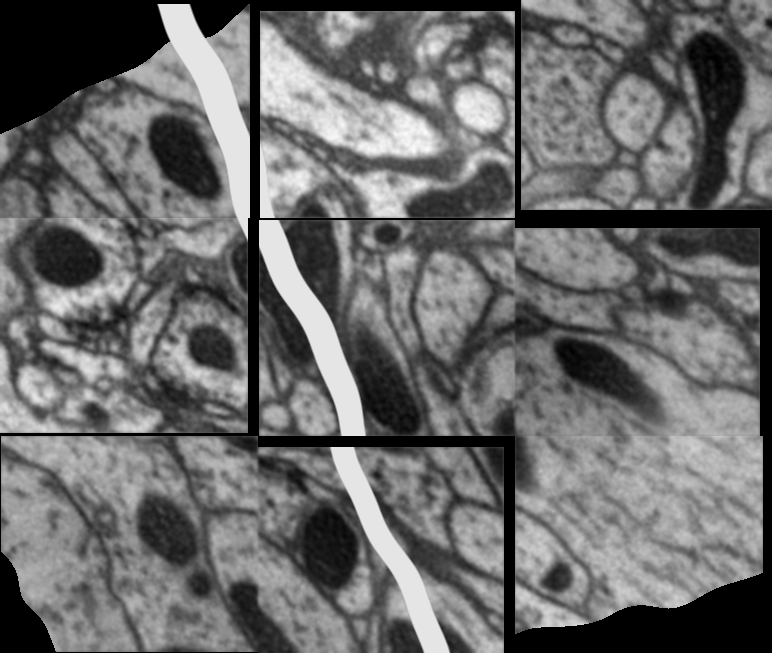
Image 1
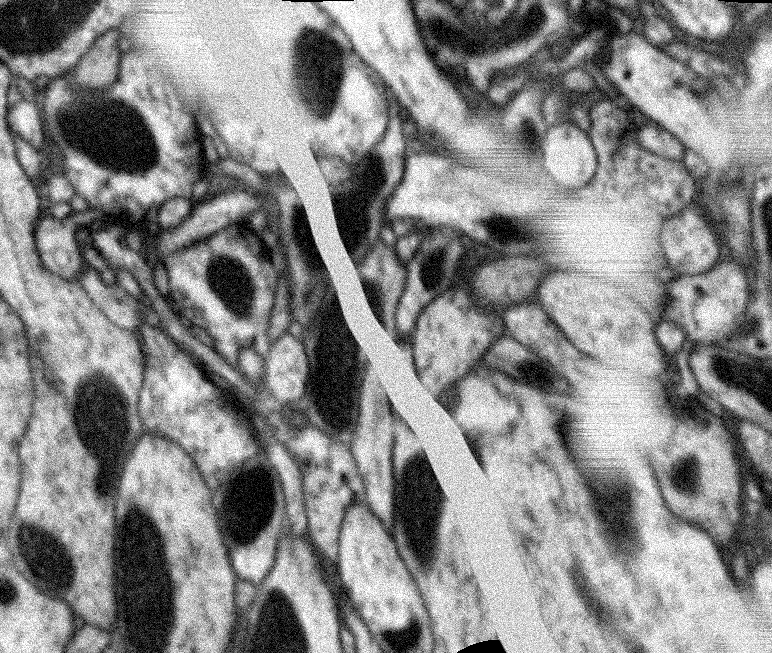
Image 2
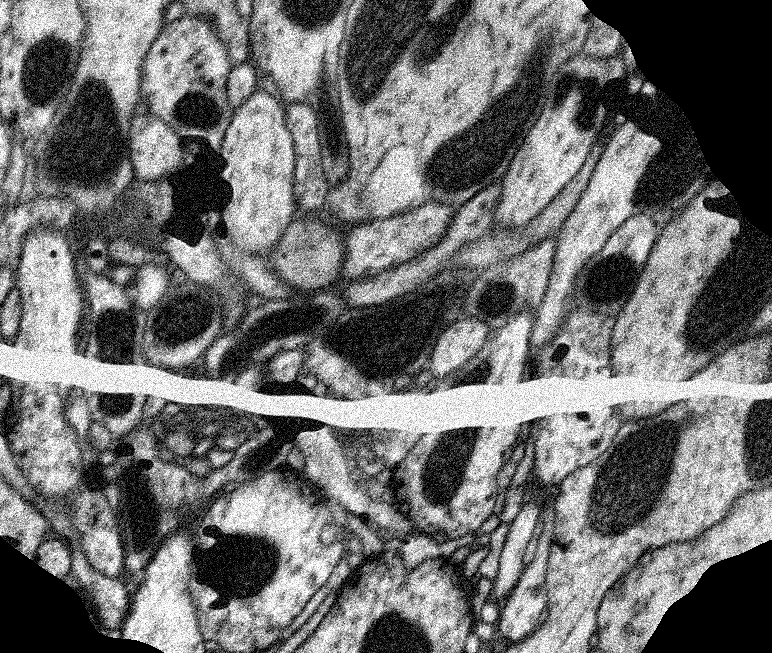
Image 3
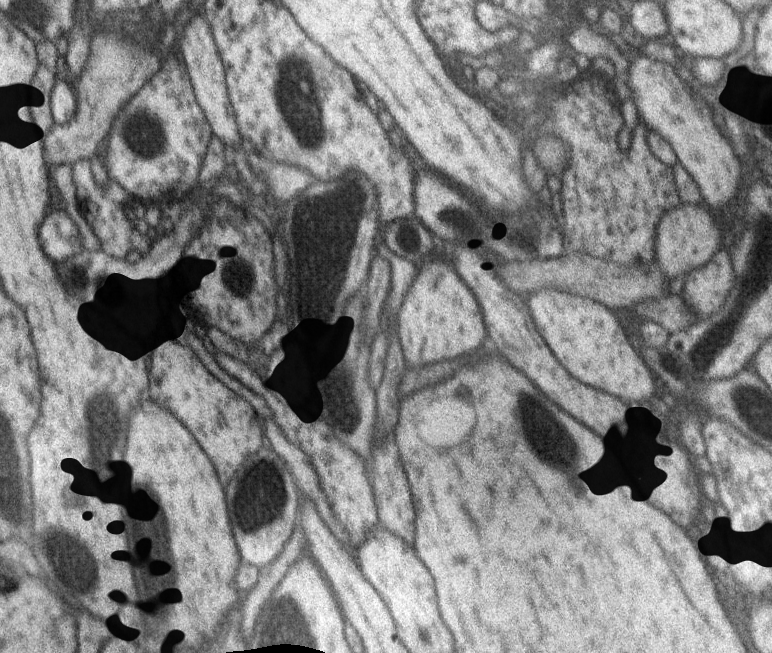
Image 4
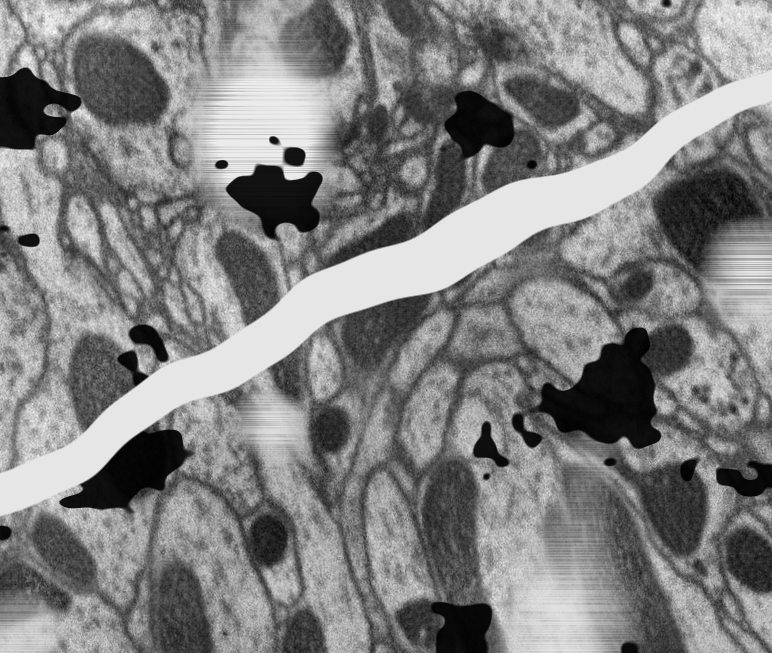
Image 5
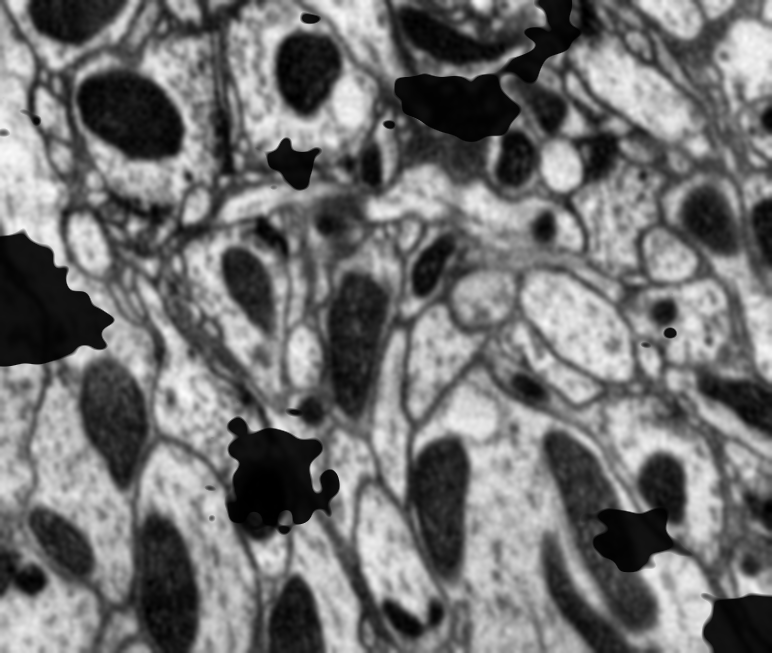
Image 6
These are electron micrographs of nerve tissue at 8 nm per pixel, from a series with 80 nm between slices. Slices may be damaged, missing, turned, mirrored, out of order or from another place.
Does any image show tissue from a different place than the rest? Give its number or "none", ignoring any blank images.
none

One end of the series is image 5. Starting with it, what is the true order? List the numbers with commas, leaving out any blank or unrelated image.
5, 3, 6, 2, 1, 4

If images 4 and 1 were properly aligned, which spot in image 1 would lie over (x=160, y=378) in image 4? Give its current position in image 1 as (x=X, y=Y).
(x=197, y=474)

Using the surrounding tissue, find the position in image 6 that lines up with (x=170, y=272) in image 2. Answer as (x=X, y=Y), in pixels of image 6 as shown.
(x=186, y=265)

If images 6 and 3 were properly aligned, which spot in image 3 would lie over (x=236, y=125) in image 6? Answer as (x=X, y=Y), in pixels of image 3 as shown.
(x=338, y=579)

